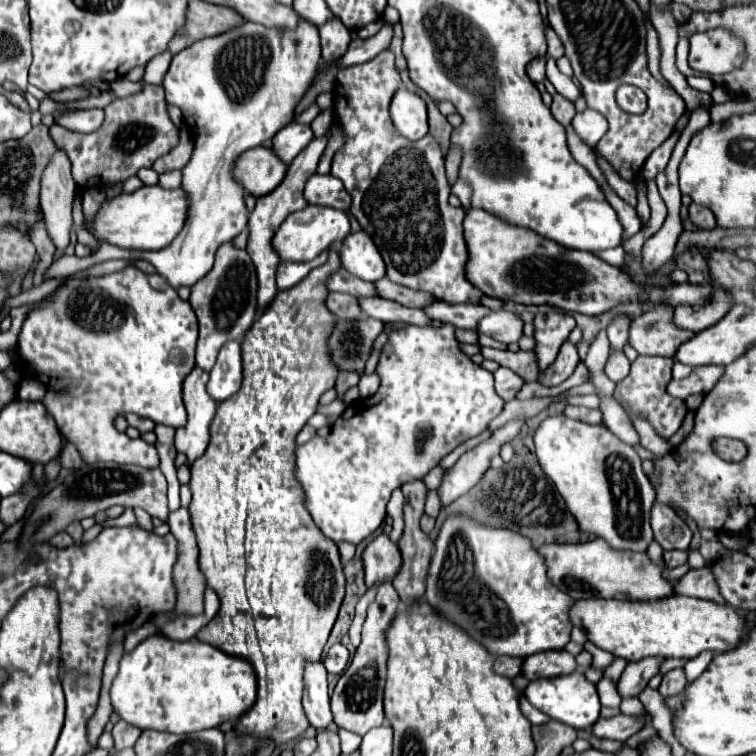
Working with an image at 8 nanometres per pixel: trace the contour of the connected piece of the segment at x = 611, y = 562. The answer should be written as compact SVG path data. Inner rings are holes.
M594 539L588 543L578 543L578 545L542 545L540 555L546 559L548 567L548 577L554 581L554 585L568 593L572 599L620 599L620 601L656 601L656 599L666 599L674 595L674 585L666 575L666 569L662 565L656 565L648 553L630 553L630 551L618 551L610 549L606 541Z

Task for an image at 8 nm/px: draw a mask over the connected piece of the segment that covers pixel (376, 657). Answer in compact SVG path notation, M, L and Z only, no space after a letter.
M382 583L378 587L376 599L368 607L366 621L362 627L362 643L354 653L354 659L338 679L334 693L332 693L332 715L334 723L340 729L348 729L356 735L366 735L370 729L384 723L384 711L382 711L382 689L386 679L386 645L384 645L384 631L390 625L396 609L398 609L400 597L392 583Z

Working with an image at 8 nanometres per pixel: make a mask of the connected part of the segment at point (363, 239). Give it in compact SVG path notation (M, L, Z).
M350 233L340 245L340 263L352 275L364 281L378 281L386 273L386 265L374 245L374 241L364 233Z

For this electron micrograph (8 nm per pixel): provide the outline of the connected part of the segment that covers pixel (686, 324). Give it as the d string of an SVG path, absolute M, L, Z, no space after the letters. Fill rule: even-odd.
M714 297L714 301L710 305L702 305L702 307L678 307L674 309L674 325L678 329L686 329L692 333L704 331L706 327L712 327L714 323L718 323L722 319L722 315L726 315L726 311L730 309L730 305L724 305L724 297Z

